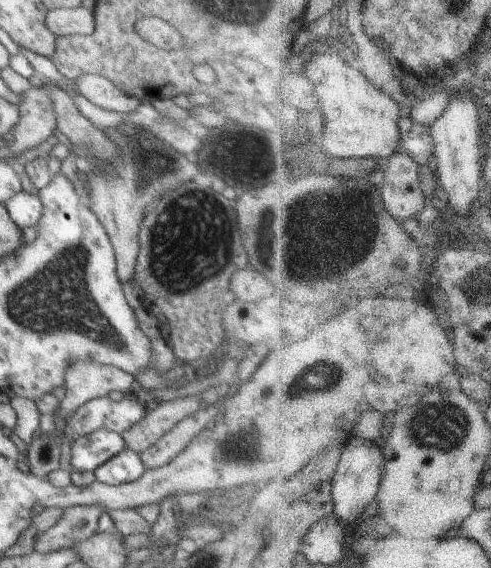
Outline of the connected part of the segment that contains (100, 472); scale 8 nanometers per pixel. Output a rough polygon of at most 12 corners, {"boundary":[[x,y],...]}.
{"boundary":[[122,450],[95,470],[96,481],[121,485],[144,474],[140,453]]}

